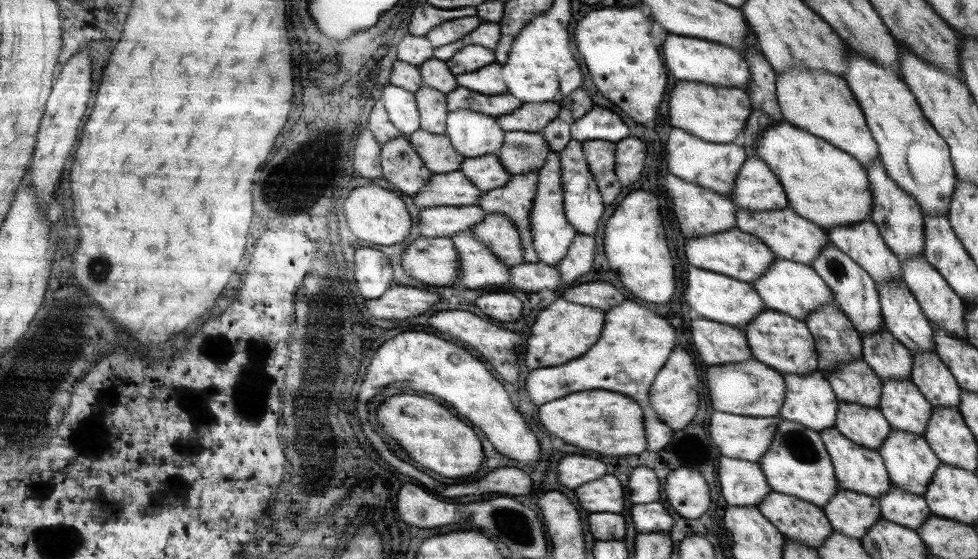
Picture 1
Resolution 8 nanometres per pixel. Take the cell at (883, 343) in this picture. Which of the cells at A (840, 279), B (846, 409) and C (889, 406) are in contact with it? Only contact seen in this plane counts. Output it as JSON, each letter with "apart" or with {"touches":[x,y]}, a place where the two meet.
{"A":{"touches":[872,333]},"B":"apart","C":{"touches":[895,379]}}

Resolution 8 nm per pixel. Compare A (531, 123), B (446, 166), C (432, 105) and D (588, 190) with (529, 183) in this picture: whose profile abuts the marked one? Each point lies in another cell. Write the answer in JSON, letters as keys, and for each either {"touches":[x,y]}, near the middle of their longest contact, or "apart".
{"A":"apart","B":"apart","C":"apart","D":"apart"}

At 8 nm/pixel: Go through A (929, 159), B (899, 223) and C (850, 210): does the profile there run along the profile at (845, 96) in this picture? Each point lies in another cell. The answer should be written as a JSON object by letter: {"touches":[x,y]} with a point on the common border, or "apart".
{"A":{"touches":[863,114]},"B":{"touches":[871,160]},"C":{"touches":[825,140]}}

